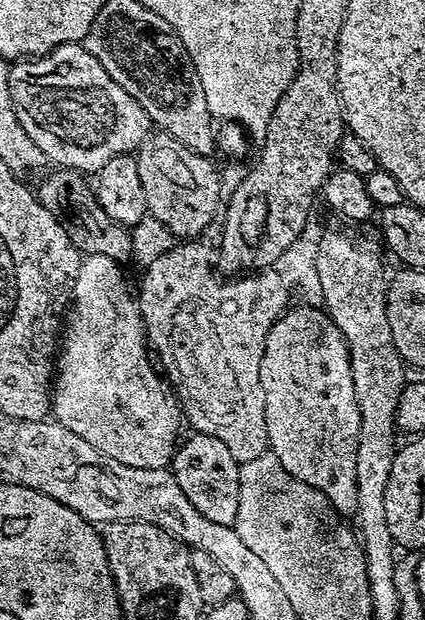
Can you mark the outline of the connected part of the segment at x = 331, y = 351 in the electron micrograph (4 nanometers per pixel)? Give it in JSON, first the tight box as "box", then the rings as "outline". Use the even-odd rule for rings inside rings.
{"box":[260,306,360,479],"outline":[[[321,306],[318,307],[294,307],[282,312],[280,318],[272,325],[272,329],[266,338],[264,345],[264,357],[260,361],[260,385],[264,389],[264,421],[268,433],[269,450],[284,465],[284,469],[292,477],[297,479],[302,473],[310,473],[310,461],[312,461],[312,443],[344,443],[344,445],[357,445],[360,437],[360,409],[356,405],[356,389],[352,389],[352,365],[348,345],[340,333],[338,326],[332,322]]]}

